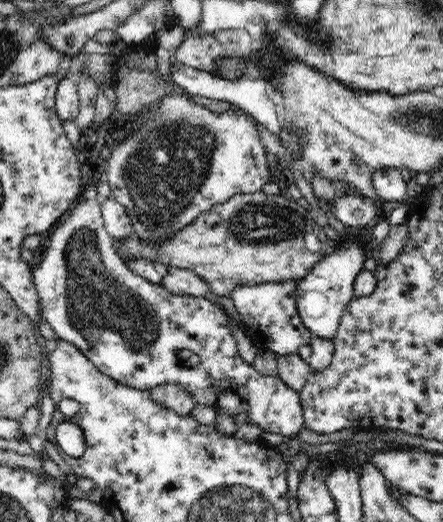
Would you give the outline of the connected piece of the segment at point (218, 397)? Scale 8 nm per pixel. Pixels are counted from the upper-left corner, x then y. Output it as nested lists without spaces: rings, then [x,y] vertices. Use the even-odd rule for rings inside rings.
[[[94,182],[85,189],[70,211],[52,228],[39,258],[31,265],[43,318],[52,327],[56,338],[76,345],[100,372],[119,384],[149,391],[170,382],[188,392],[195,404],[212,406],[214,410],[224,410],[228,414],[246,412],[250,422],[258,428],[296,437],[305,424],[300,393],[280,376],[262,376],[253,364],[242,360],[228,322],[230,316],[220,304],[214,304],[206,297],[172,294],[161,284],[154,285],[134,274],[106,232],[101,214],[102,199]]]

